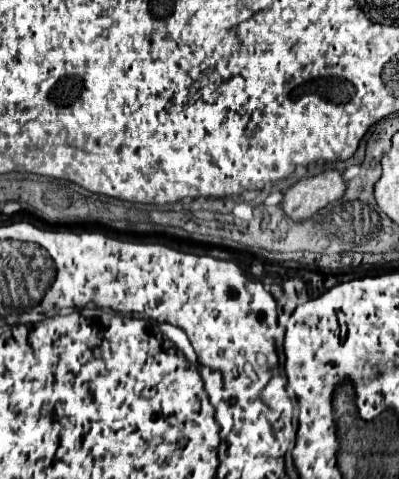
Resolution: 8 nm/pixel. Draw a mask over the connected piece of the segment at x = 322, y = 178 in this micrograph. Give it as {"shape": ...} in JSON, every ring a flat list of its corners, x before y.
{"shape":[[329,169,315,177,297,181,293,187,285,191,285,199,281,205,293,221,303,221,319,209,327,207,329,203,341,199,345,191,347,181,343,179,343,173]]}

